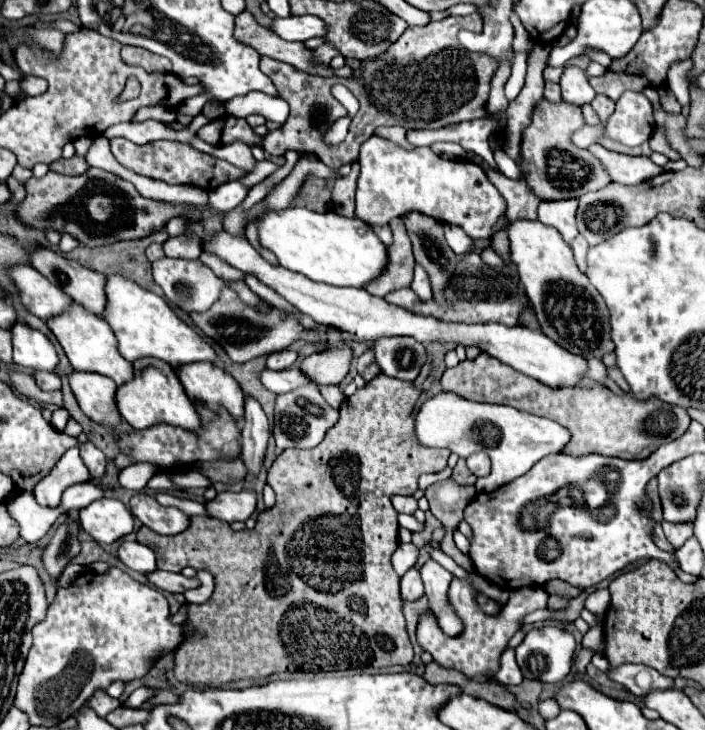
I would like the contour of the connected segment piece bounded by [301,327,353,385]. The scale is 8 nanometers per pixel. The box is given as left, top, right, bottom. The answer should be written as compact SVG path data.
M329 327L325 335L327 349L305 357L305 361L301 363L301 371L305 371L319 385L341 383L349 373L353 349L343 341L341 331L335 331L335 327Z

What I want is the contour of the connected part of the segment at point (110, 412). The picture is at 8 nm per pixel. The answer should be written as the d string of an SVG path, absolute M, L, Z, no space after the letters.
M75 371L69 375L71 389L79 401L81 411L95 423L117 429L121 423L121 413L115 403L117 385L99 373L81 373Z

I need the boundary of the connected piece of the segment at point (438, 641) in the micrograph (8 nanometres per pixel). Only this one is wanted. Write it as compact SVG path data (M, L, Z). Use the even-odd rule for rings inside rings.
M469 571L467 575L469 575L467 579L453 577L451 591L447 593L447 599L451 599L451 605L455 607L455 613L459 615L459 619L463 619L463 635L457 635L457 637L443 635L443 631L439 631L439 623L435 623L435 615L431 615L431 609L427 609L419 615L417 641L425 651L429 651L433 655L433 661L437 661L439 665L443 665L447 669L457 669L467 677L475 677L475 675L493 677L495 671L499 669L501 655L507 649L509 639L513 637L513 633L517 629L521 629L523 617L537 609L547 607L549 593L541 587L515 589L515 591L511 591L511 599L503 605L503 609L497 615L487 615L481 611L481 607L477 607L477 601L475 601L477 589L471 585L471 581L477 577L477 573Z

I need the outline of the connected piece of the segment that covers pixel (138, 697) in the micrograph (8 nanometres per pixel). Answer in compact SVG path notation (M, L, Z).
M140 687L131 693L124 703L124 706L133 709L140 708L151 696L153 696L153 690L146 687Z

